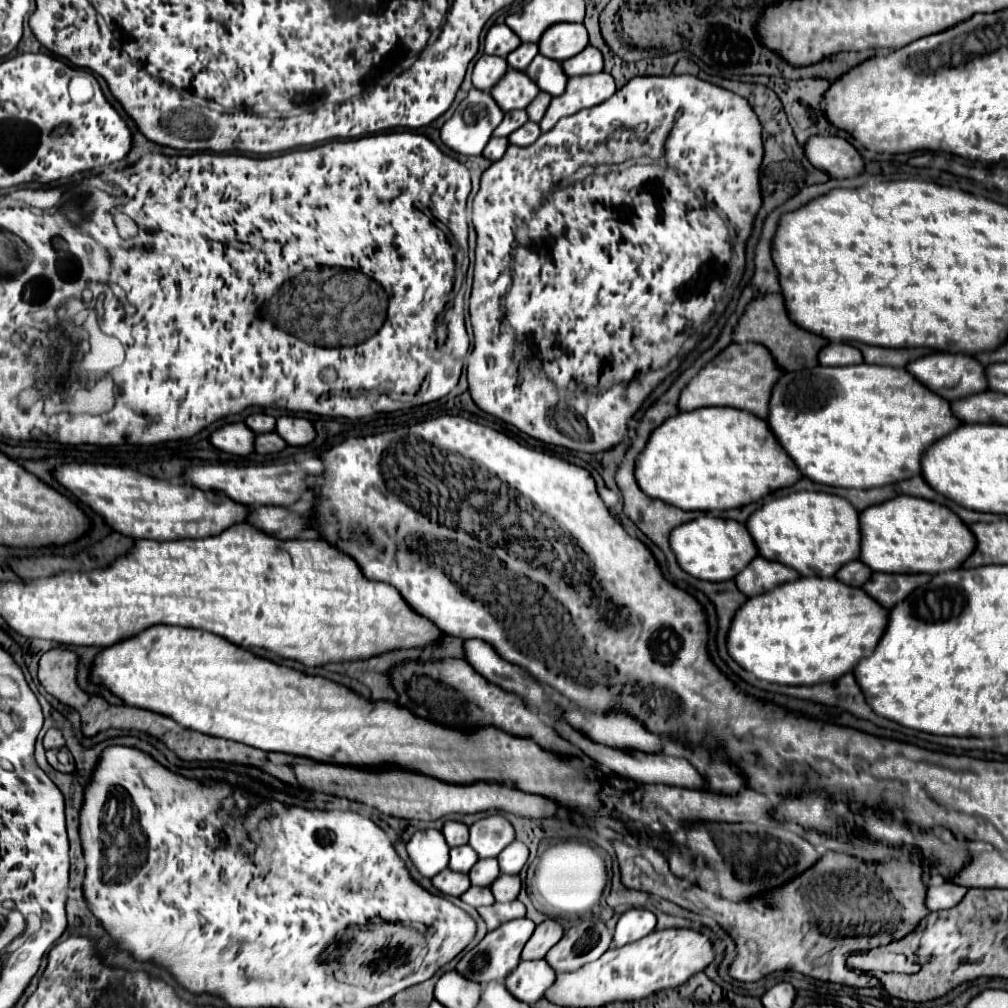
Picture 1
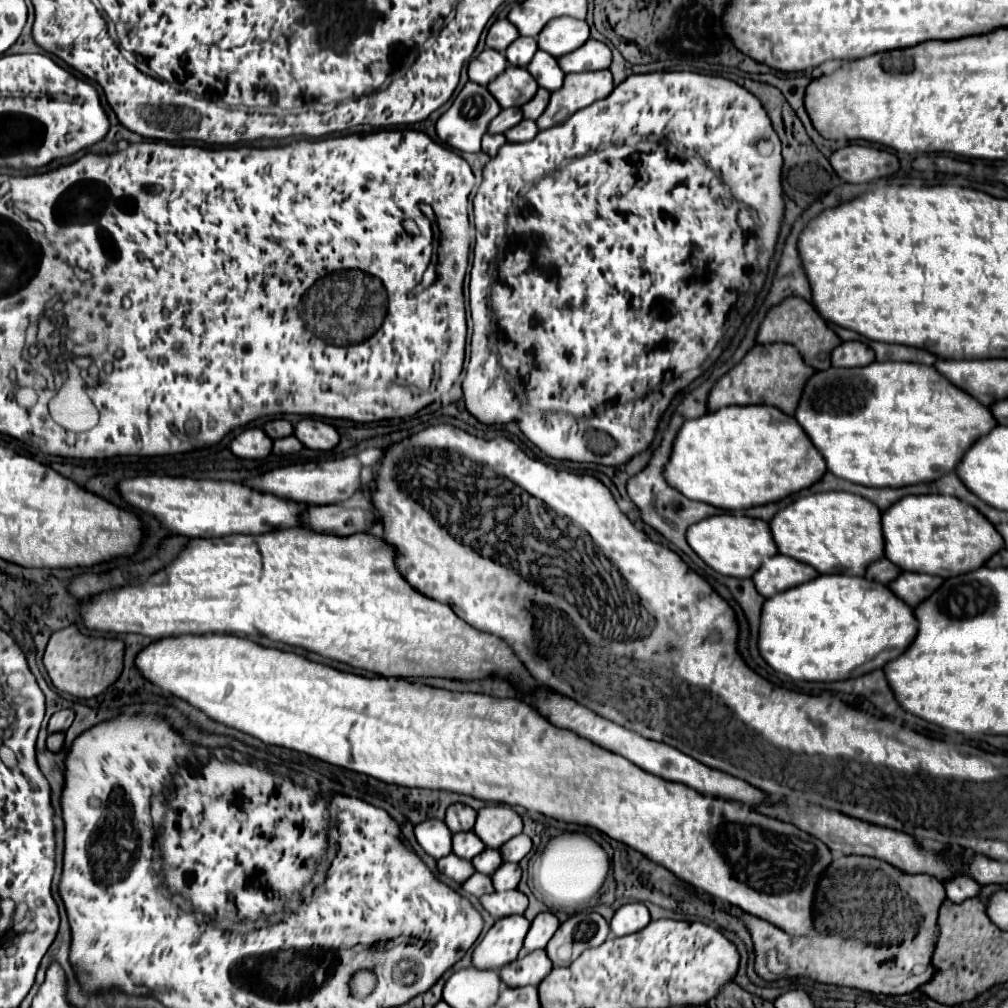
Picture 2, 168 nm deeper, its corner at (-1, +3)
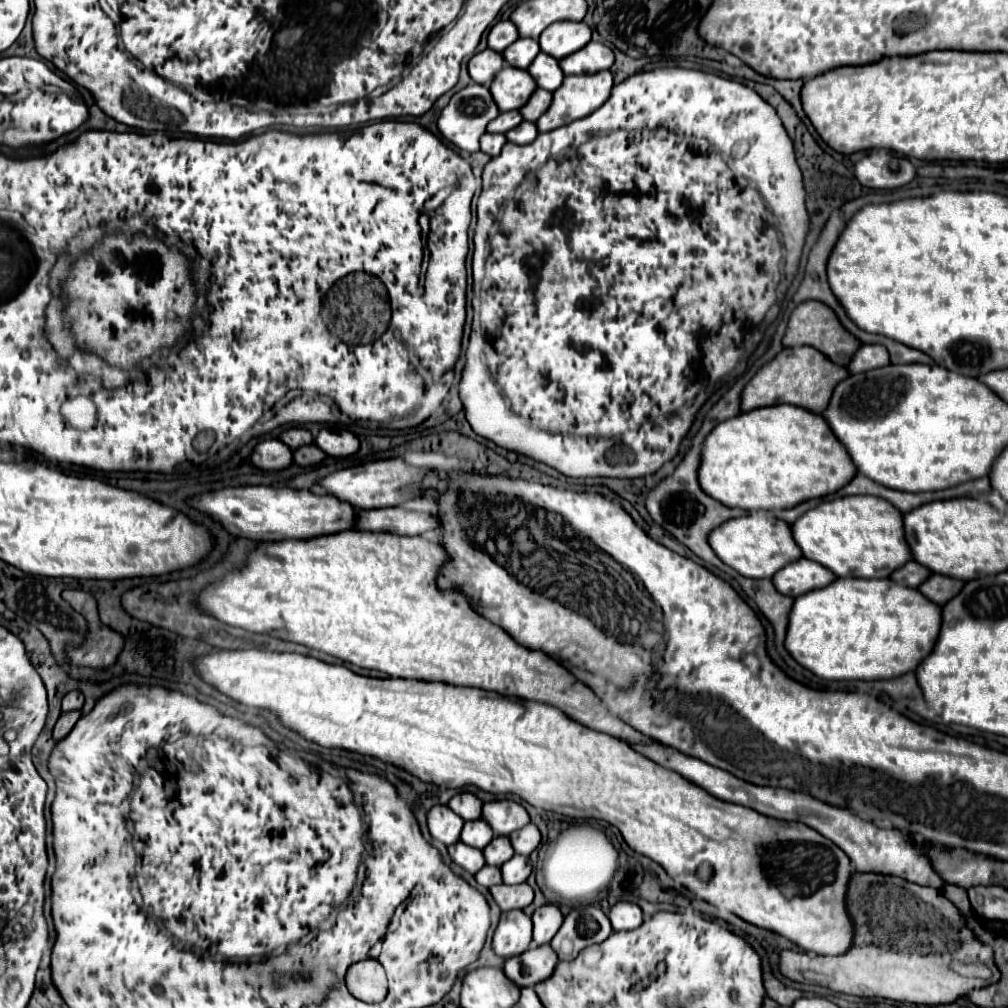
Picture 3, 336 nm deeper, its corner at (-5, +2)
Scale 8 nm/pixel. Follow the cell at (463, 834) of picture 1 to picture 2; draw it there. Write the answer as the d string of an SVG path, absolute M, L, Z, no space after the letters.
M454 803L446 811L446 825L450 827L452 833L470 831L474 827L474 821L476 821L476 811L472 807L468 807L468 805Z

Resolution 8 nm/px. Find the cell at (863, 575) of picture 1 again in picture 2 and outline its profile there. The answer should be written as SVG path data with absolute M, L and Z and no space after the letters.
M882 559L882 561L876 561L868 567L868 573L866 573L866 579L872 579L872 581L878 581L878 583L892 583L898 575L902 573L902 569L898 569L896 565L890 565L890 561Z

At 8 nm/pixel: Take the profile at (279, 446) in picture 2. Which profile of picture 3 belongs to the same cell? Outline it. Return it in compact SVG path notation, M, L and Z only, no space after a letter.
M308 444L308 446L300 446L298 450L294 450L294 462L300 466L310 466L310 464L318 464L326 454L316 446L316 444Z

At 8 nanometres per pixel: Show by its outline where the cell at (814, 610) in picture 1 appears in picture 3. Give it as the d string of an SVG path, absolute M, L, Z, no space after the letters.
M836 578L824 588L810 590L794 598L784 648L806 670L824 680L882 680L902 676L918 666L930 654L940 630L942 608L924 598L916 588L898 586L898 582Z

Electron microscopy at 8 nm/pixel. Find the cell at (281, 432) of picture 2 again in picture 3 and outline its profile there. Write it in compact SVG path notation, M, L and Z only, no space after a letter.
M288 428L288 430L284 430L284 432L280 434L280 440L294 450L294 446L312 444L314 436L312 436L308 430L304 430L304 428Z

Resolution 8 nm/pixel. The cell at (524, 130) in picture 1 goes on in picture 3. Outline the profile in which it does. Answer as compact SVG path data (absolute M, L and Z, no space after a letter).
M522 122L522 126L516 126L514 130L506 132L508 142L512 144L530 144L538 136L538 128L534 122Z

